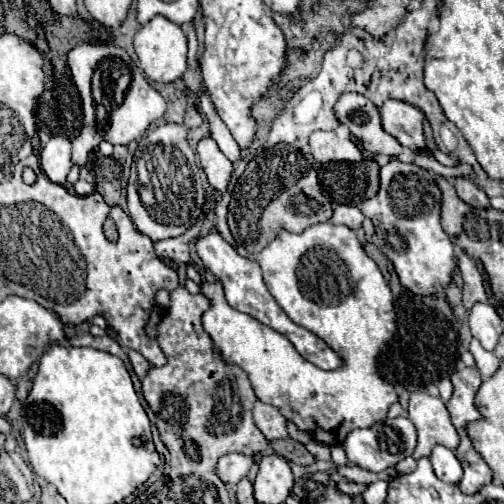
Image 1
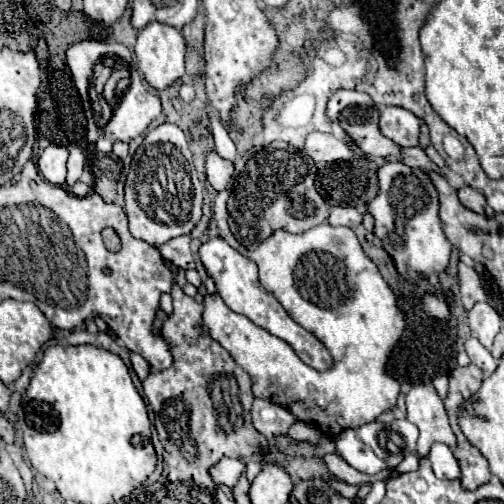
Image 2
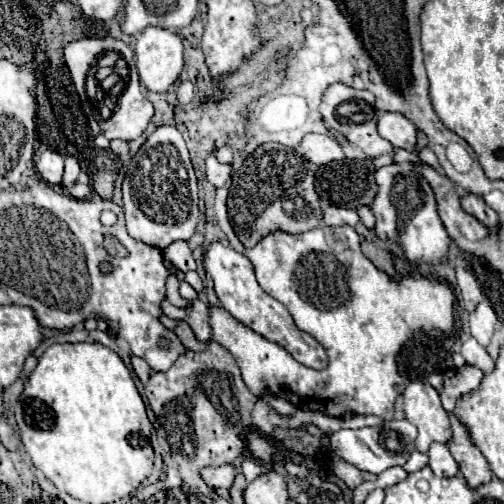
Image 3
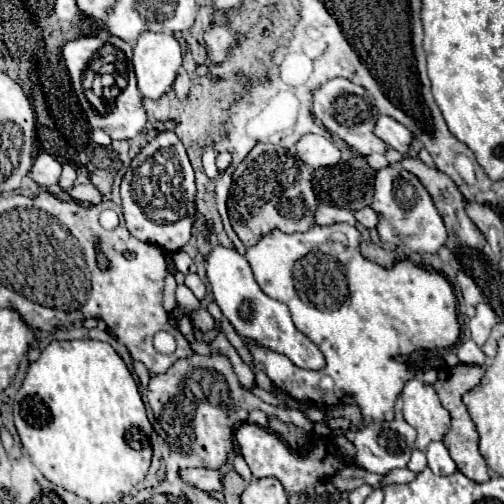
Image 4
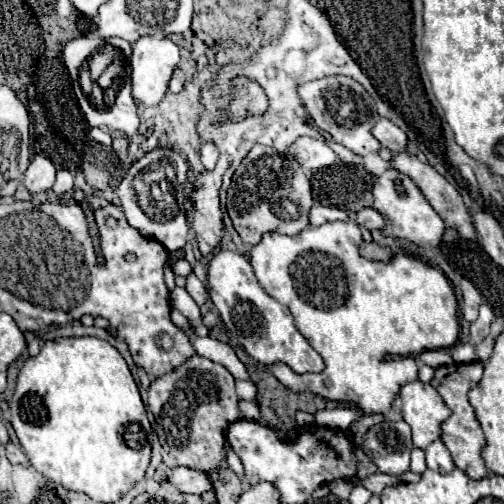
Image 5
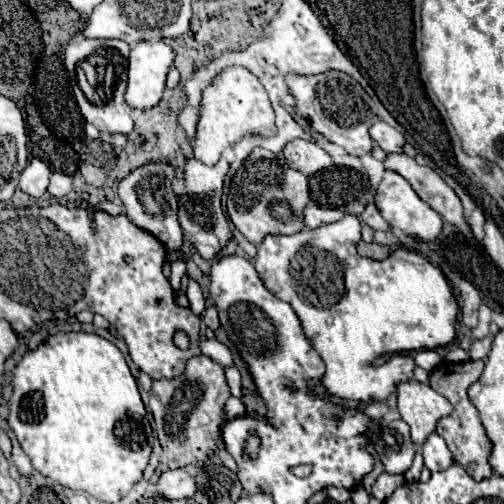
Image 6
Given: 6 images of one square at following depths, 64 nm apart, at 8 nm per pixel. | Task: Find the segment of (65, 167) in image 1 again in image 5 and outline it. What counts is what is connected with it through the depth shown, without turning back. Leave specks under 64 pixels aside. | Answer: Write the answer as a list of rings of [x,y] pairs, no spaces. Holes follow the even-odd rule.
[[[40,154],[30,162],[30,166],[24,174],[24,186],[30,192],[50,190],[54,180],[56,180],[56,166],[50,162],[50,158],[40,156]]]

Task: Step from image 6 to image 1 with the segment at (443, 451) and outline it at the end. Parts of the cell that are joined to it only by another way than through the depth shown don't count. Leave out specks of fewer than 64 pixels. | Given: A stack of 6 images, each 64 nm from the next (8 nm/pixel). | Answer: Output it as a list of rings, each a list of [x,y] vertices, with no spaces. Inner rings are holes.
[[[436,446],[430,454],[430,462],[434,466],[436,476],[442,482],[458,484],[462,480],[462,466],[460,466],[458,458],[454,456],[454,452],[448,450],[446,446]]]

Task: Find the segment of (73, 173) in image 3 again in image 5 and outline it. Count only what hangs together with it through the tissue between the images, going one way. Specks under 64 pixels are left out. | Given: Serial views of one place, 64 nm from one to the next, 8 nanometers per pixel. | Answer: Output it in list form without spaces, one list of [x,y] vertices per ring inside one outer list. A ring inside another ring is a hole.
[[[60,170],[58,176],[56,176],[56,182],[54,182],[52,190],[54,190],[58,196],[62,196],[64,192],[70,192],[70,190],[72,190],[72,184],[74,184],[72,172],[70,172],[70,170]]]

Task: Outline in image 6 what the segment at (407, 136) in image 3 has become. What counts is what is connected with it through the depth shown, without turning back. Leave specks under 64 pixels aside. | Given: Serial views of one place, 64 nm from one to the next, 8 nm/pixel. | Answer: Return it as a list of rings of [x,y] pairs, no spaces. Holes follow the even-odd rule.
[[[378,120],[372,128],[370,128],[370,136],[372,140],[386,152],[402,152],[404,146],[404,136],[400,132],[396,132],[396,128],[392,128],[390,124],[384,124],[382,120]]]

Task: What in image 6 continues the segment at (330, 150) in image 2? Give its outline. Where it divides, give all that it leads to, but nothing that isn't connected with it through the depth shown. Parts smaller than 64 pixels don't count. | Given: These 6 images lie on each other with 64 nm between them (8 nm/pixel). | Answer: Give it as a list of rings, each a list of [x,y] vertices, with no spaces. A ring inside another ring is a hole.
[[[298,138],[298,140],[290,142],[290,144],[286,144],[282,154],[284,154],[286,162],[294,170],[298,170],[298,172],[302,172],[306,176],[332,164],[330,154],[324,148],[320,148],[316,142],[312,142],[312,140]]]

